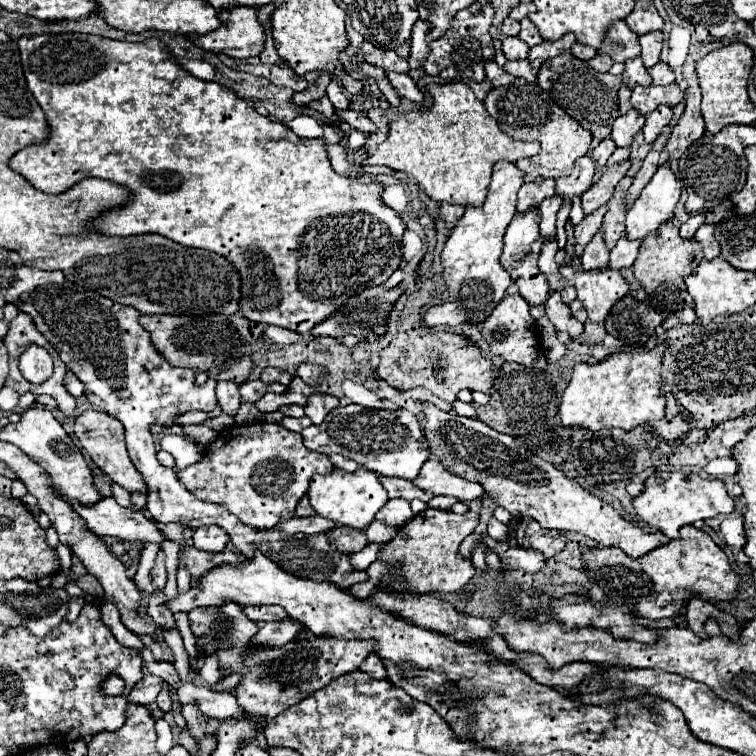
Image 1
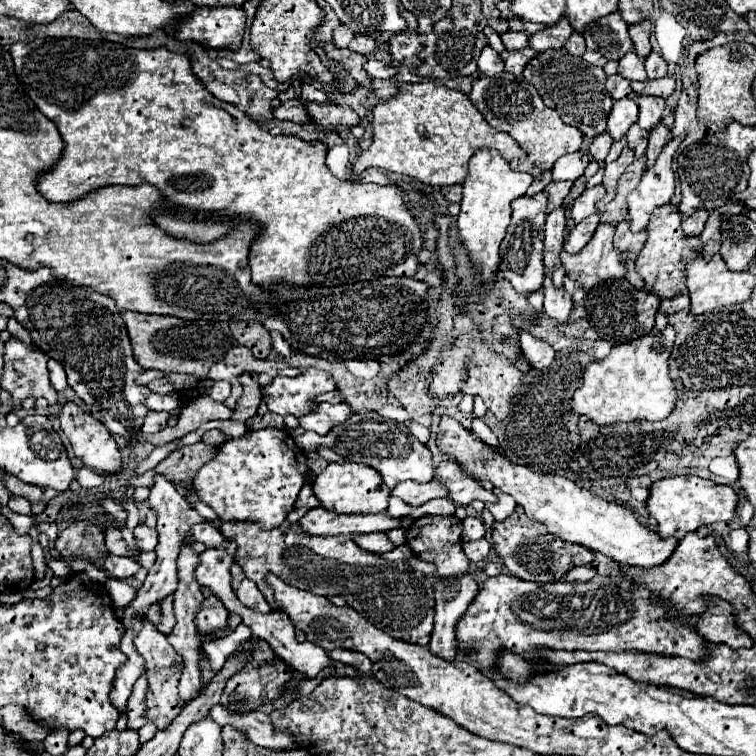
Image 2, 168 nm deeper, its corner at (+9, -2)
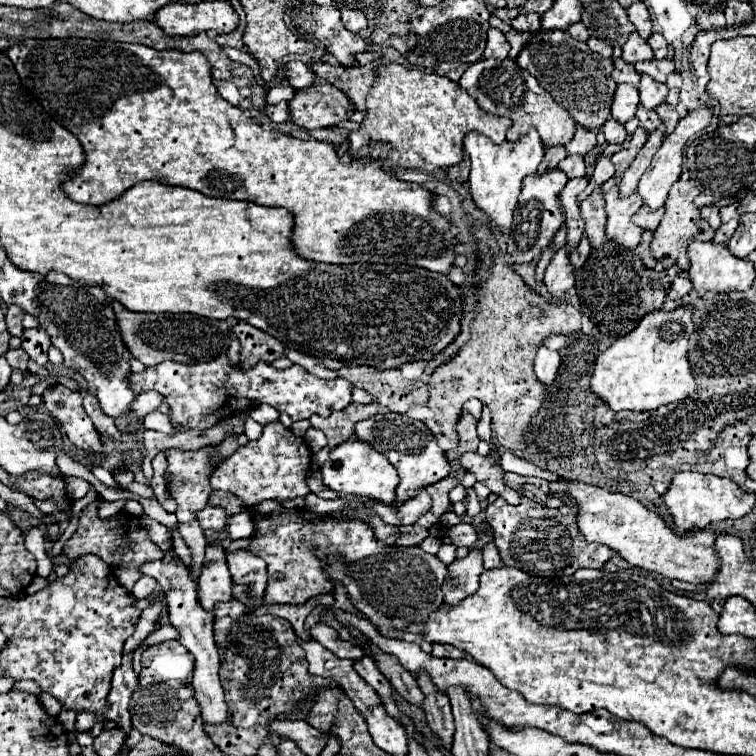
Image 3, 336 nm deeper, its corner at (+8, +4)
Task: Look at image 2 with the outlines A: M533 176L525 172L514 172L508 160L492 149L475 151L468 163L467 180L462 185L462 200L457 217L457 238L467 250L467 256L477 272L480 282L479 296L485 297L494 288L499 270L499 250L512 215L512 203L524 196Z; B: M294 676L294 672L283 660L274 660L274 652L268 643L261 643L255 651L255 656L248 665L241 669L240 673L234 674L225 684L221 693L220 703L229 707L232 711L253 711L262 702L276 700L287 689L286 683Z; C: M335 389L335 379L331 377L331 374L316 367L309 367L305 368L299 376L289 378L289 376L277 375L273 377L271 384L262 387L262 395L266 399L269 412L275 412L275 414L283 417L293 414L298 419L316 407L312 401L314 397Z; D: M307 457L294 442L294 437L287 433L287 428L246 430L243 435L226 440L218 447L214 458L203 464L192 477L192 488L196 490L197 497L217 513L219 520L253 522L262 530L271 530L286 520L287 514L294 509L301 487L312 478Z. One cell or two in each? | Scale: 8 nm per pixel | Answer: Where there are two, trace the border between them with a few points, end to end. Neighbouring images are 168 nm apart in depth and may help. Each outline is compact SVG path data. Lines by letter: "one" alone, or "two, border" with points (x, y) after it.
A: one
B: one
C: one
D: one

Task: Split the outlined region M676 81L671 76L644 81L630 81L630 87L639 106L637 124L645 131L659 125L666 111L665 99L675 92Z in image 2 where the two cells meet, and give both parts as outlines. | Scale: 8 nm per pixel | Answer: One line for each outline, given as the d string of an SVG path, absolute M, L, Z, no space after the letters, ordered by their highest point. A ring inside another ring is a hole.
M668 75L655 80L630 81L630 87L634 98L650 96L666 99L675 92L675 83L674 78Z
M641 96L636 97L639 106L637 124L645 131L651 131L659 125L666 111L665 99L659 97Z

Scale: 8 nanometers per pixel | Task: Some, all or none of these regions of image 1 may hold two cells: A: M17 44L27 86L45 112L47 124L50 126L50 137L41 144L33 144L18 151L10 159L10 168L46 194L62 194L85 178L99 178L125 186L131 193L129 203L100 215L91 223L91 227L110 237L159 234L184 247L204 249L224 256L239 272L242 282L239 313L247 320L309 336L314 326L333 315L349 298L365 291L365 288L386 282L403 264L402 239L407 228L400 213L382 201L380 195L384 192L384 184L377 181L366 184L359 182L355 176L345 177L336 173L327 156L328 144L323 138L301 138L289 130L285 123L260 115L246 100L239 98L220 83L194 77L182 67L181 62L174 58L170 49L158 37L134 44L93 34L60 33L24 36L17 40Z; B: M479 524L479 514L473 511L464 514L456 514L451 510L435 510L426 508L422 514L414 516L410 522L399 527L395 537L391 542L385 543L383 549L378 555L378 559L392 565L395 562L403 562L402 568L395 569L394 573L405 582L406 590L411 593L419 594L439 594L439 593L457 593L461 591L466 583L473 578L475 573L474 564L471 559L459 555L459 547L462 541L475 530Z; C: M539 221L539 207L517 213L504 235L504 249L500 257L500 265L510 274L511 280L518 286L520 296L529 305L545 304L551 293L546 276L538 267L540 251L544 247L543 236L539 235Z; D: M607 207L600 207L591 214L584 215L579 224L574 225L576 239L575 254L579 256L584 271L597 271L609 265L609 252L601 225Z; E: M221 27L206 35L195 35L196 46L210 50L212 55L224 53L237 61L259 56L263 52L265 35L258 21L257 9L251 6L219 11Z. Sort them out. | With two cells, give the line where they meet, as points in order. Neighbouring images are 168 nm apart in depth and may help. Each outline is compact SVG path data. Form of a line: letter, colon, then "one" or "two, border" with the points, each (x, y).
A: one
B: one
C: one
D: two, border (601, 229), (587, 242), (580, 256)
E: one

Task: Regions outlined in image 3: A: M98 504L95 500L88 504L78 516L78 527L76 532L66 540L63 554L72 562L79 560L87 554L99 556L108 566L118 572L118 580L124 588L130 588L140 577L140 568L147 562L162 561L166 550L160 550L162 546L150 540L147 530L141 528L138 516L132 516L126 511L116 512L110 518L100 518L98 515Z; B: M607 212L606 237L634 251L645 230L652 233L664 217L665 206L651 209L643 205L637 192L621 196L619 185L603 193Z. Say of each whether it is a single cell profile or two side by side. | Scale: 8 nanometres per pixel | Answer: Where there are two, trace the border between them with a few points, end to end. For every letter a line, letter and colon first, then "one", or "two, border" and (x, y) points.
A: one
B: two, border (643, 205), (633, 214), (632, 220), (644, 230)

